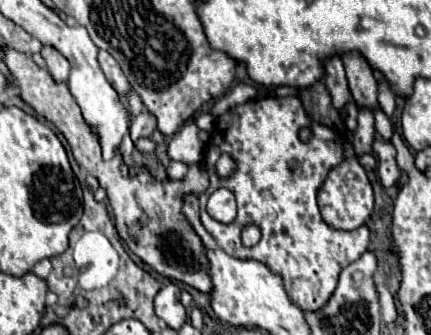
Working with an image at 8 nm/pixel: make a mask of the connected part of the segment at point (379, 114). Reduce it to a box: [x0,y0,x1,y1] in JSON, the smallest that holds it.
[373,108,393,140]

